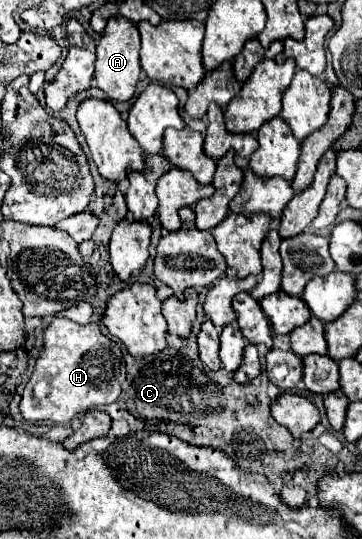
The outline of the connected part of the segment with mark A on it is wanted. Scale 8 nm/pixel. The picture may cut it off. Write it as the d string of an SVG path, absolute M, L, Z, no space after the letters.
M112 17L108 19L106 29L102 31L98 49L96 49L96 61L94 61L94 77L96 77L96 85L114 101L128 101L132 99L134 91L136 91L136 83L140 79L140 35L138 29L132 21L124 19L124 17Z

